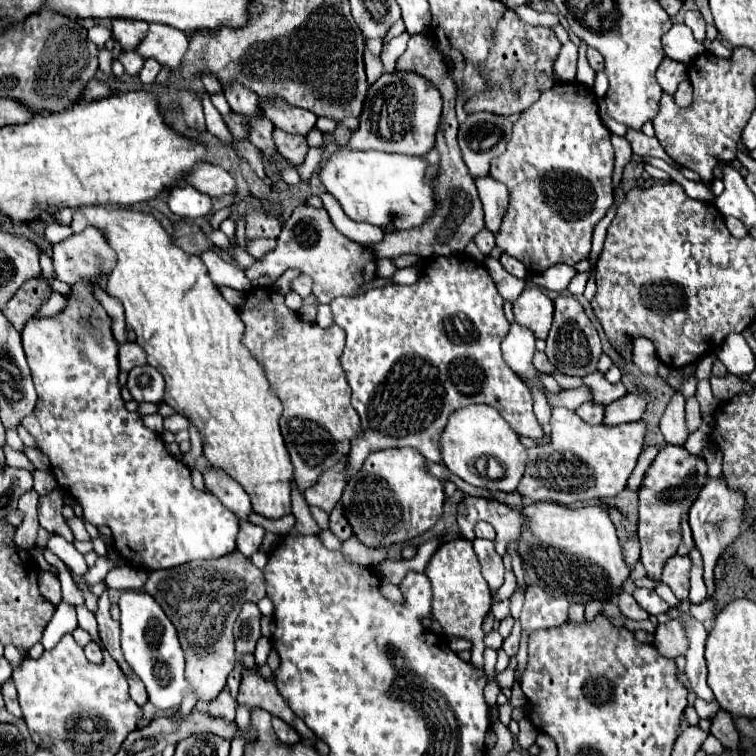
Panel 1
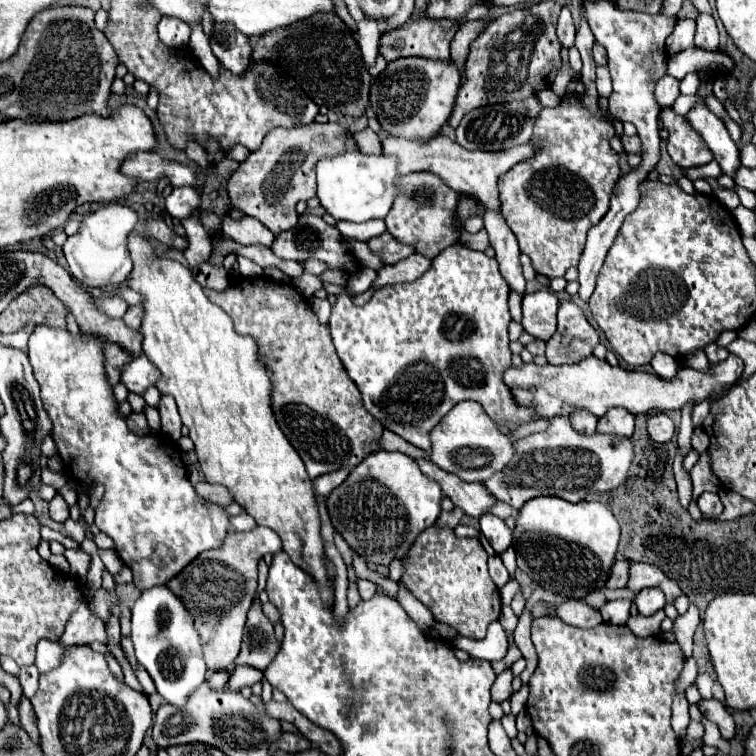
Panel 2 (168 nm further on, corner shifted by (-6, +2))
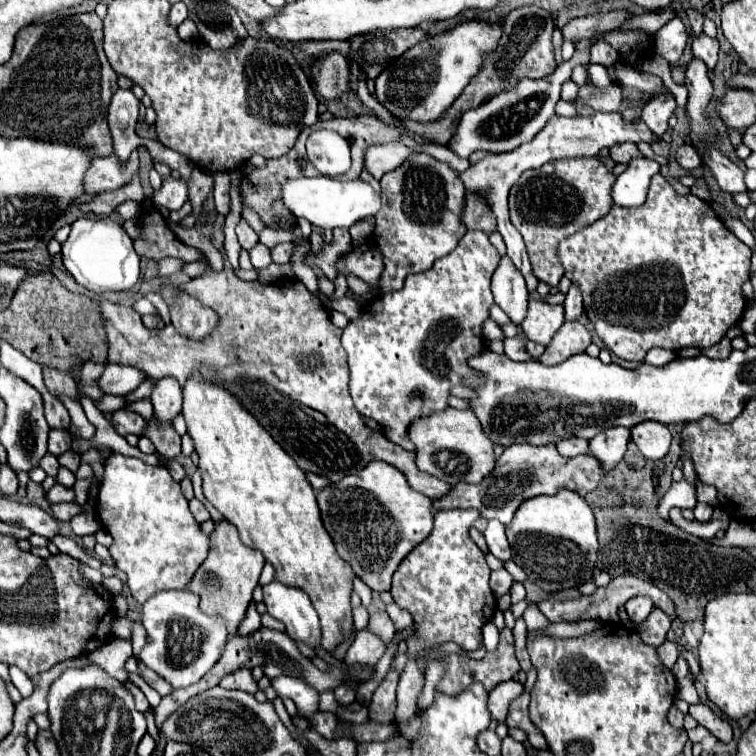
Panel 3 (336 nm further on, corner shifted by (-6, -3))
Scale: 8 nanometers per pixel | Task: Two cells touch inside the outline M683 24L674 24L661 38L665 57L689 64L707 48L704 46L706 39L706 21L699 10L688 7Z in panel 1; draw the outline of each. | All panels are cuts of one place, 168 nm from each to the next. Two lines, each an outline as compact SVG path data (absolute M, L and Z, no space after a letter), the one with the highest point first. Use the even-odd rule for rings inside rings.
M688 7L685 14L683 23L692 29L694 39L701 43L705 42L707 23L704 18L702 18L702 14L700 14L699 10L694 7Z
M674 24L661 38L665 57L689 64L707 48L704 43L694 39L692 29L686 24Z

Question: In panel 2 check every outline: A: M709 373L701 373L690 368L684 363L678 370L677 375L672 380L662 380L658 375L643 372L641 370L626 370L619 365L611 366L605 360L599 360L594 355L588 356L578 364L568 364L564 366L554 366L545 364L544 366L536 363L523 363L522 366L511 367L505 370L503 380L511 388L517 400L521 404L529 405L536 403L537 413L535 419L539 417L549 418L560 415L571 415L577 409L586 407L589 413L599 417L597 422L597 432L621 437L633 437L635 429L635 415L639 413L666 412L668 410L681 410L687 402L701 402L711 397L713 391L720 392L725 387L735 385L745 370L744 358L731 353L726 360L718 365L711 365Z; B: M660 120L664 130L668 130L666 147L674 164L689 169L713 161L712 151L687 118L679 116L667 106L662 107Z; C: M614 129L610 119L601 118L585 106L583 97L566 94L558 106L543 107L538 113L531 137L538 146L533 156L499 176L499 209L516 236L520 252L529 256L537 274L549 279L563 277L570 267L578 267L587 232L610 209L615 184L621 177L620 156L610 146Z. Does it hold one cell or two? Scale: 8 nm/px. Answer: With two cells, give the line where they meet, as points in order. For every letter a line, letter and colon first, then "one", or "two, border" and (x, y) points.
A: two, border (635, 414), (622, 405), (615, 405), (599, 417)
B: one
C: one

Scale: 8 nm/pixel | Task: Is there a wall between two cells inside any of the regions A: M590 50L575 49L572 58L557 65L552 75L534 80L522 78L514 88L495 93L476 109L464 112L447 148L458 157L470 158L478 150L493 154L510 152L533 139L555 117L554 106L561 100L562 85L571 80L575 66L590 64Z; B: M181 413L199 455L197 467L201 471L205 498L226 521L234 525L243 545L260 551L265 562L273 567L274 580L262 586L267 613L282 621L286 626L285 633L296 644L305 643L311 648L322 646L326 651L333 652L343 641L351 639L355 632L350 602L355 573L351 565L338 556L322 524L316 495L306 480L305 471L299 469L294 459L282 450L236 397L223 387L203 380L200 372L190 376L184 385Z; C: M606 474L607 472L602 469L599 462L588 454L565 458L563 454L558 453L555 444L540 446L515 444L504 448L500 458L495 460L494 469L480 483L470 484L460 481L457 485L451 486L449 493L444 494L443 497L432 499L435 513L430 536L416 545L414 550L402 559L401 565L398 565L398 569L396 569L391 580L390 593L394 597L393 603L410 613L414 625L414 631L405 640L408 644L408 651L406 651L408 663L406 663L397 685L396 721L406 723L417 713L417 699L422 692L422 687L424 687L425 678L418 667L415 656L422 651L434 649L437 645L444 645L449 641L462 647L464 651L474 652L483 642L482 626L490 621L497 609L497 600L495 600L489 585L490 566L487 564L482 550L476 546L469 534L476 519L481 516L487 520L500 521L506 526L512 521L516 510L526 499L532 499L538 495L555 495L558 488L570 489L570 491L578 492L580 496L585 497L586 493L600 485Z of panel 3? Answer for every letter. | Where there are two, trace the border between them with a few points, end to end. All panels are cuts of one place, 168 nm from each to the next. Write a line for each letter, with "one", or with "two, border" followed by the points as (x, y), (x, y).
A: one
B: two, border (274, 580), (278, 580), (287, 586), (298, 588), (309, 598), (318, 617), (321, 645)
C: two, border (435, 510), (473, 508), (481, 515)

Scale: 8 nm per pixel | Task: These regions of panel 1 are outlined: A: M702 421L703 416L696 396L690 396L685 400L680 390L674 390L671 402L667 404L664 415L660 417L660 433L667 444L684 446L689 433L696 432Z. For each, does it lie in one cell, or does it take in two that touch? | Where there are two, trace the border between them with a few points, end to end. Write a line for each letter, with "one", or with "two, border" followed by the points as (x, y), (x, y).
A: two, border (686, 400), (684, 402), (684, 417), (689, 432)

